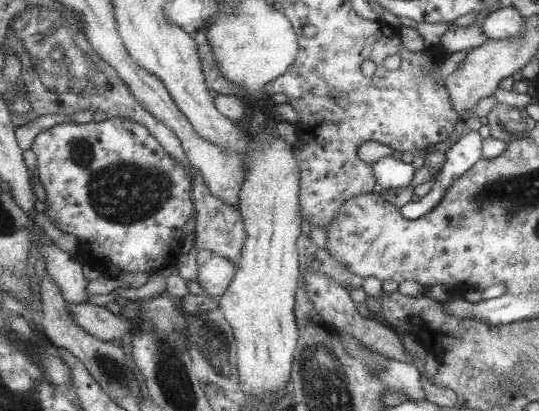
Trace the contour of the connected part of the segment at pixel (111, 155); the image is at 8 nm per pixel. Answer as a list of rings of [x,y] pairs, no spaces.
[[[107,117],[99,122],[92,120],[84,124],[60,123],[38,132],[29,149],[36,155],[38,178],[46,193],[46,199],[41,204],[41,210],[60,232],[72,234],[72,236],[76,237],[78,244],[77,256],[82,258],[84,264],[89,264],[92,268],[101,271],[108,269],[110,266],[116,266],[116,268],[127,273],[141,272],[149,276],[159,273],[162,269],[166,269],[173,264],[172,260],[176,258],[176,254],[180,250],[180,228],[183,227],[182,224],[188,218],[192,216],[194,218],[194,214],[196,214],[192,198],[192,176],[190,176],[190,170],[182,162],[176,162],[174,158],[170,158],[170,155],[166,154],[166,150],[146,130],[146,127],[130,119],[116,117]]]

